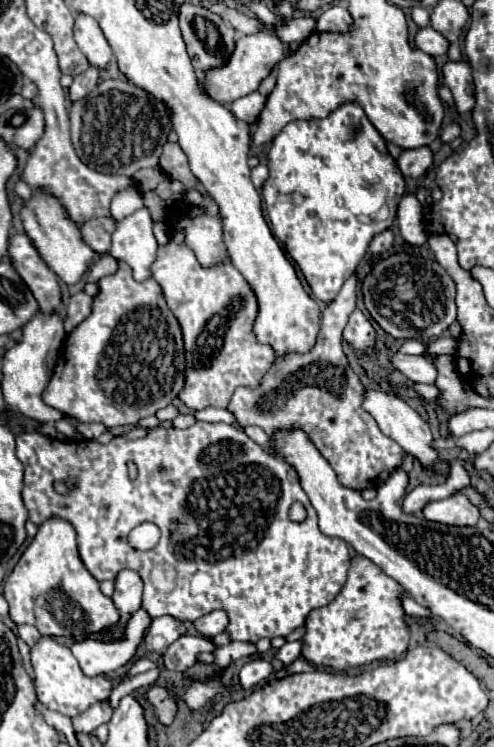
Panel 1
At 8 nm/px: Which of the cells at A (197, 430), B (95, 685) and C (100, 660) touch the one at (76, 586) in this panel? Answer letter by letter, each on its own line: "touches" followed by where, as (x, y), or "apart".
A: touches (76, 544)
B: touches (50, 636)
C: touches (80, 640)

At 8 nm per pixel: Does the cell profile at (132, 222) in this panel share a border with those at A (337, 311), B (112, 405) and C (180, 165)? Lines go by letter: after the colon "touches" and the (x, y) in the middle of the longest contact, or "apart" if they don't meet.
A: apart
B: touches (132, 271)
C: apart

